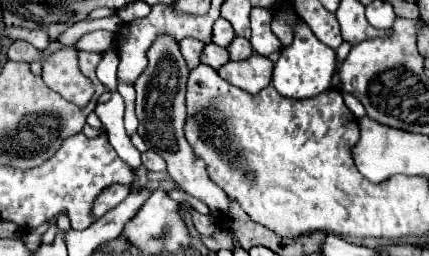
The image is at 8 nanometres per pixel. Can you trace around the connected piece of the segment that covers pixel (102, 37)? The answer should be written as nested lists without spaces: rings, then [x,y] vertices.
[[[89,32],[85,36],[81,36],[75,42],[77,50],[89,50],[89,52],[107,52],[109,48],[115,46],[115,34],[111,32]]]

